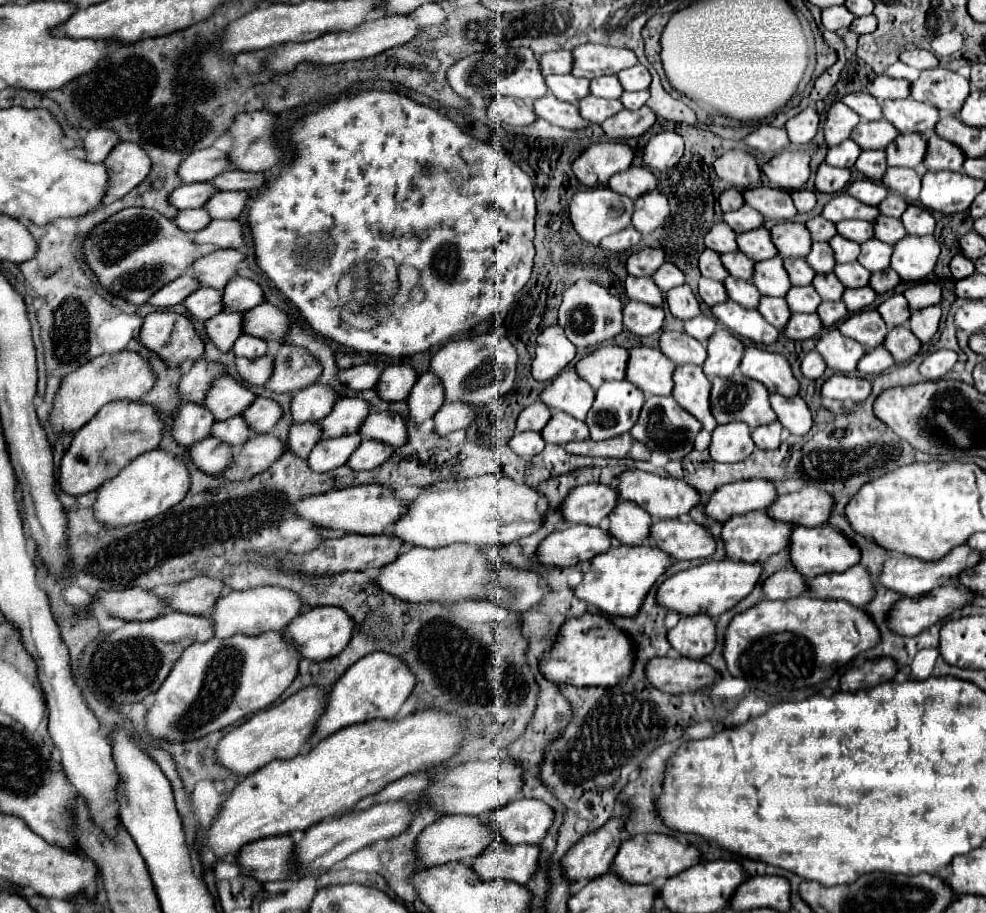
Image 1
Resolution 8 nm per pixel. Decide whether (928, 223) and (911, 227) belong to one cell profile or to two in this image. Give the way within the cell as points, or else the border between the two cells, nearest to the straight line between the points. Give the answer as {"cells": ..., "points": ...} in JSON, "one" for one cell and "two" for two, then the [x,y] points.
{"cells":"one","points":[[919,225]]}

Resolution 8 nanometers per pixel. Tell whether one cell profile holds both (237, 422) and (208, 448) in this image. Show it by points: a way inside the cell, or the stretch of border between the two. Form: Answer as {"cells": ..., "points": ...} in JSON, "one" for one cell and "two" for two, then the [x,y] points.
{"cells":"two","points":[[210,436],[214,437],[216,440],[222,441],[224,444],[230,445],[232,448],[235,449]]}

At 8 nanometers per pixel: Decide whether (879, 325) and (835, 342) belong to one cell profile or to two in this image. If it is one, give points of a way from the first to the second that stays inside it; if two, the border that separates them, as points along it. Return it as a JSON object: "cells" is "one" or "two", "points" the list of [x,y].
{"cells":"two","points":[[836,327],[845,337],[848,337],[853,341],[857,341],[857,343],[860,343],[866,350]]}

